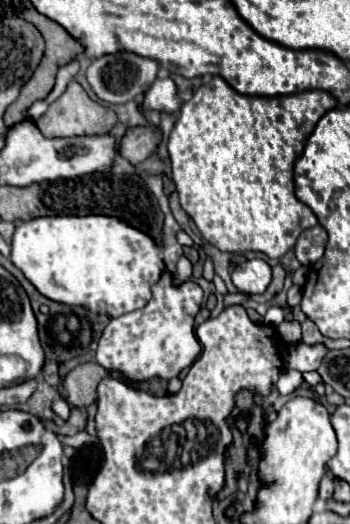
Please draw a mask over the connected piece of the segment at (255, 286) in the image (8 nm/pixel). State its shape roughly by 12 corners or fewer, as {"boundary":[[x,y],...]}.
{"boundary":[[264,259],[238,265],[234,285],[244,293],[264,293],[272,269]]}

